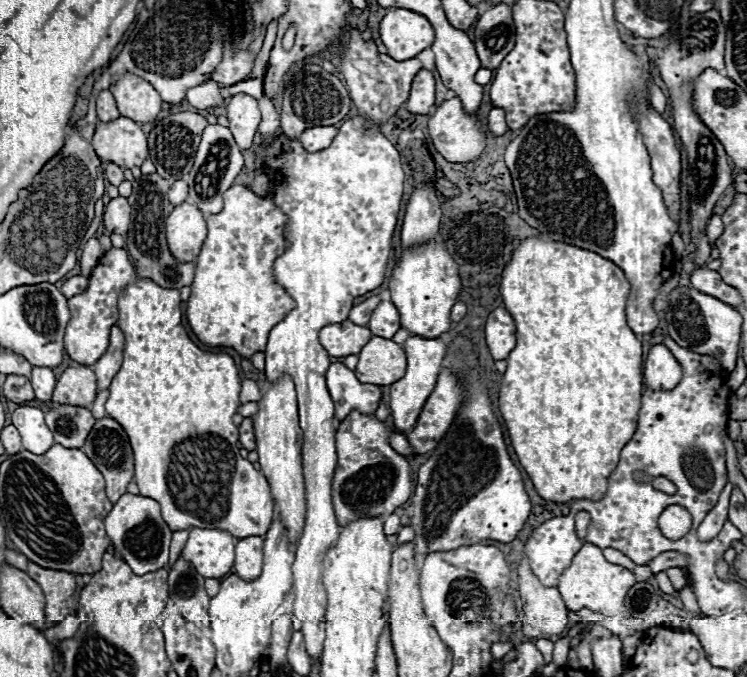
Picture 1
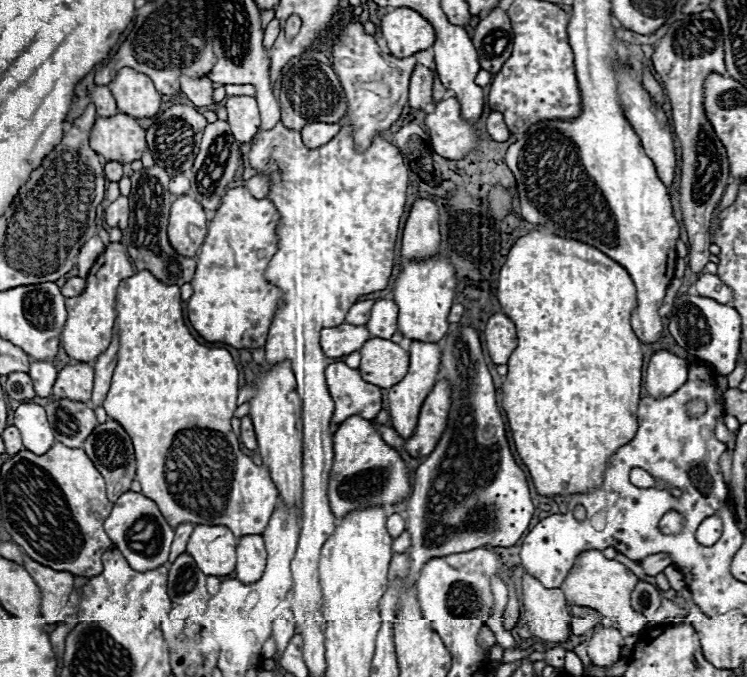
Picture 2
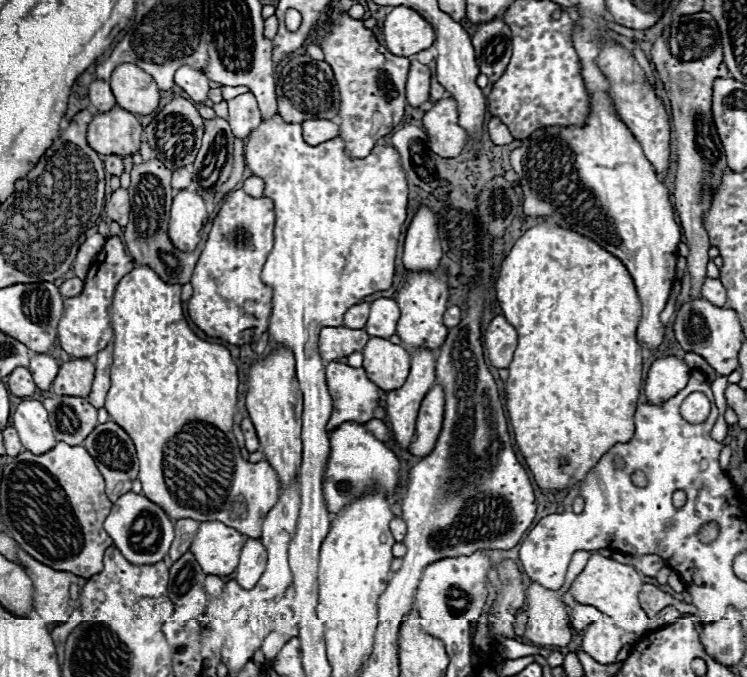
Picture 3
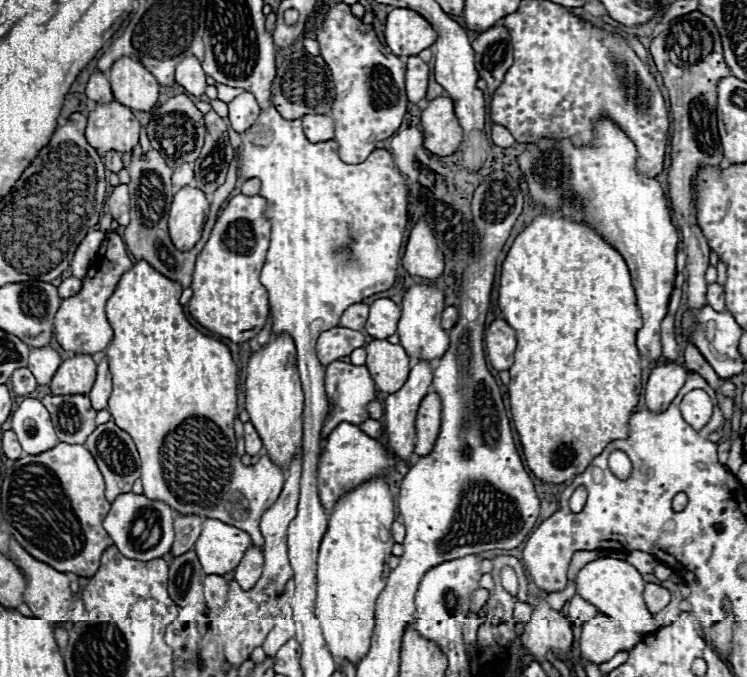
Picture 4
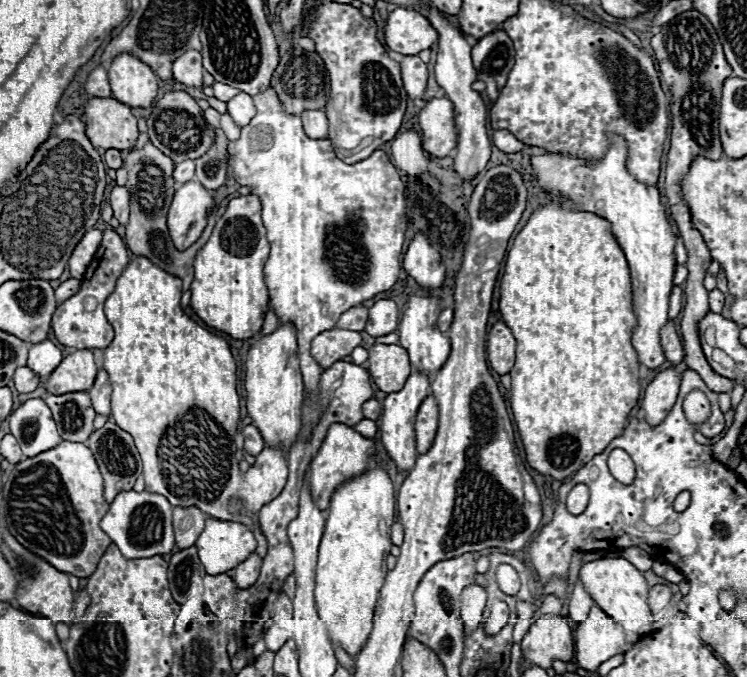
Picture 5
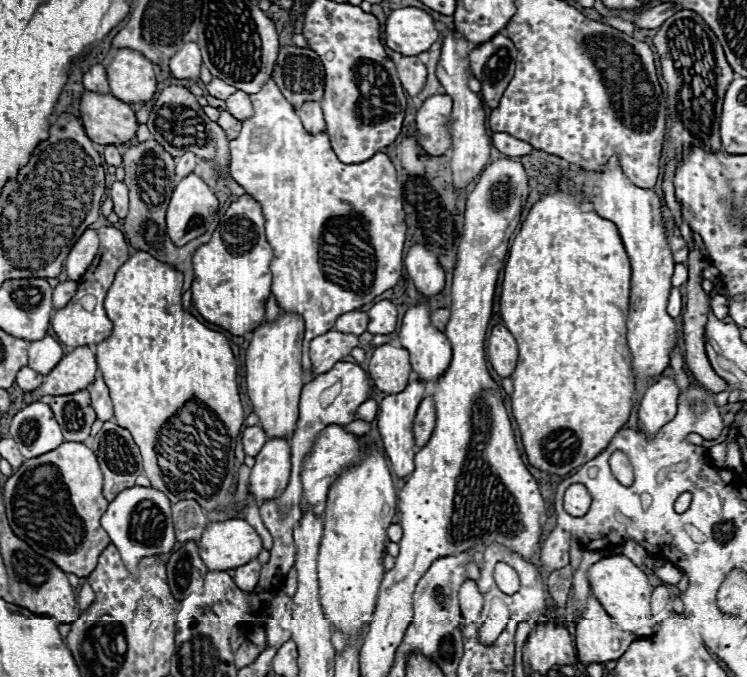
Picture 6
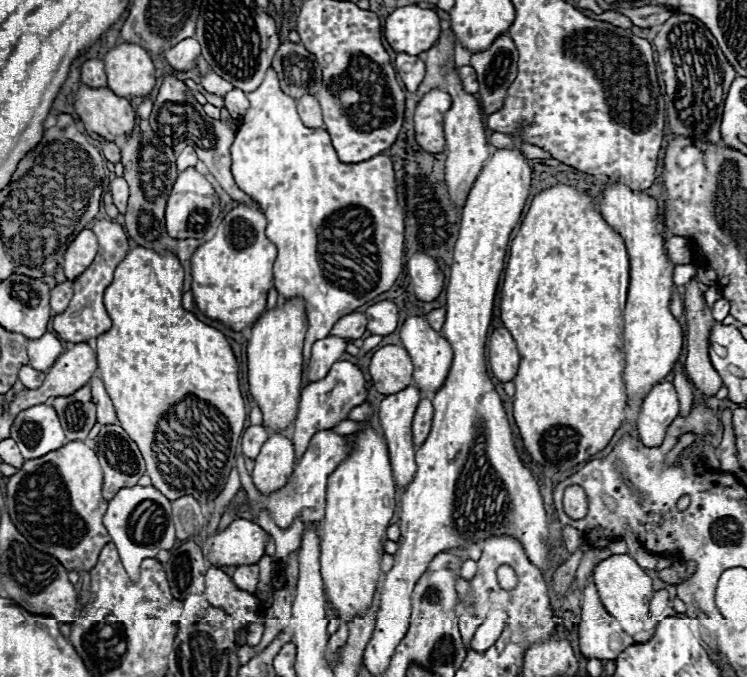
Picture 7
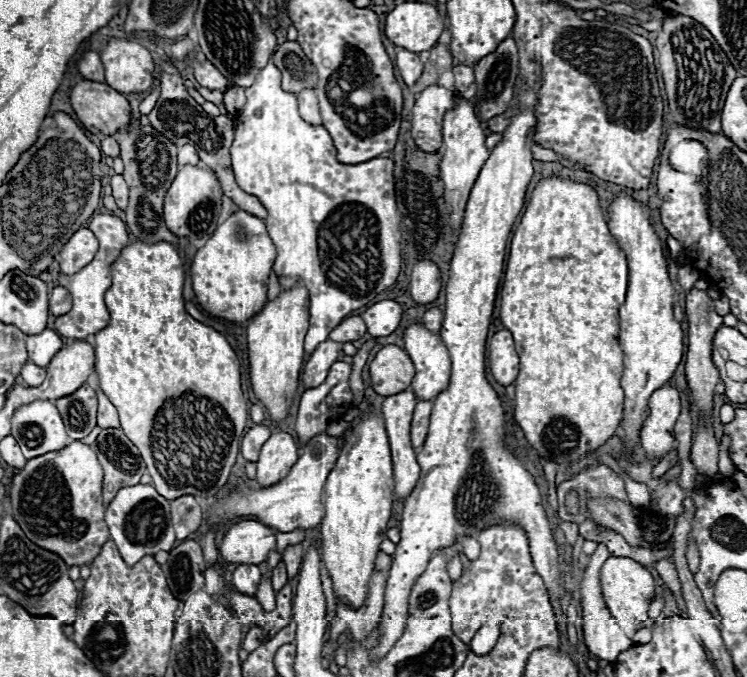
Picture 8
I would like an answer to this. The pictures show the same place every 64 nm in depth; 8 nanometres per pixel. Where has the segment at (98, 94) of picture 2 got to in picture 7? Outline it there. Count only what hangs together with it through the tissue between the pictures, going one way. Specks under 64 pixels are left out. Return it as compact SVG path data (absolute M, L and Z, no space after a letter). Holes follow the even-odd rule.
M88 60L82 66L82 82L90 88L106 88L106 72L102 60Z

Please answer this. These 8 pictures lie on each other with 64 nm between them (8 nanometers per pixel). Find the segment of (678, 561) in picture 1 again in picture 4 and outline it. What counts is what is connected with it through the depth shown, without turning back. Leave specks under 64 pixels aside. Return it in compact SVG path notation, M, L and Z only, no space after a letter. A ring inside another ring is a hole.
M630 552L626 560L640 572L640 574L654 574L654 568L660 566L660 560L656 556L650 556L646 552Z

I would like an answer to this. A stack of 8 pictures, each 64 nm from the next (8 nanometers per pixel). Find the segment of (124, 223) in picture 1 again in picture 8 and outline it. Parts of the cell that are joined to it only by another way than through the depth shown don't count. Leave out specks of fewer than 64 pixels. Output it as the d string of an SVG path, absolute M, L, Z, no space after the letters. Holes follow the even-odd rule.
M120 174L112 176L112 190L114 190L114 200L116 200L118 208L124 210L128 204L128 186Z

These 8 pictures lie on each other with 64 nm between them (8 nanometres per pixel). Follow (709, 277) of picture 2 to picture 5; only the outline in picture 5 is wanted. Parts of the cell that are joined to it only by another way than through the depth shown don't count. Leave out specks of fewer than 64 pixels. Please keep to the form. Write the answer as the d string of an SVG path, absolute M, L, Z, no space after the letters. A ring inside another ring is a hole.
M718 288L710 290L710 310L718 314L724 310L724 294Z

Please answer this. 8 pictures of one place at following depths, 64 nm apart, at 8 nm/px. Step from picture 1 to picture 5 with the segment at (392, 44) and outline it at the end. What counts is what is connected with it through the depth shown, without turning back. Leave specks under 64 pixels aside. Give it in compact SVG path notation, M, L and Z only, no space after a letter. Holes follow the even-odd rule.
M396 8L390 12L384 36L388 48L404 56L414 56L422 50L428 50L438 40L438 34L428 18L408 8Z

